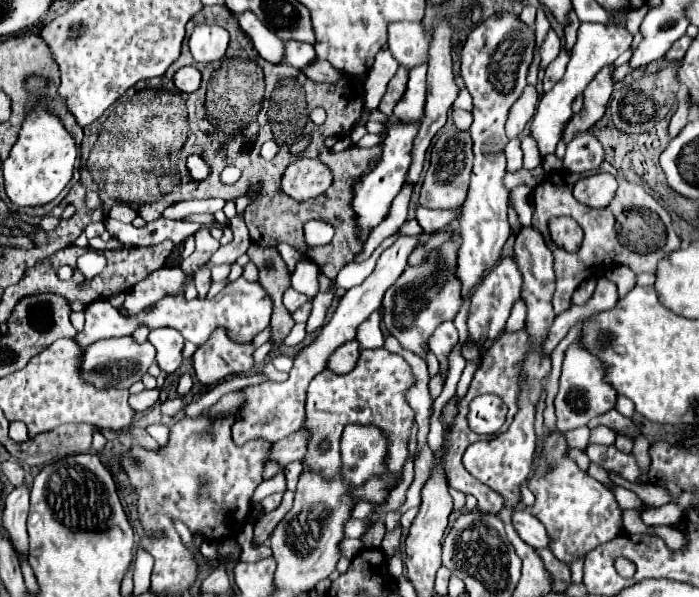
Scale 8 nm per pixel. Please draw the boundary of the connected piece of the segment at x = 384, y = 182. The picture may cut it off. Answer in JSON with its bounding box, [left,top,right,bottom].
[354,117,418,243]

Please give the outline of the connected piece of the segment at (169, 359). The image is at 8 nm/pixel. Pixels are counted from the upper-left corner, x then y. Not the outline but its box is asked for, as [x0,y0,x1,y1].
[148,329,184,373]

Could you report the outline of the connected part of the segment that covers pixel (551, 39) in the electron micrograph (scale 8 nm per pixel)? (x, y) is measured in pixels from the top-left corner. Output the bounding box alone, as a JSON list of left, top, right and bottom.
[540,29,562,67]

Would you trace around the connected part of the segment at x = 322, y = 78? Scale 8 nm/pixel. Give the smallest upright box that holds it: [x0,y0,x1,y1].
[306,59,342,83]

